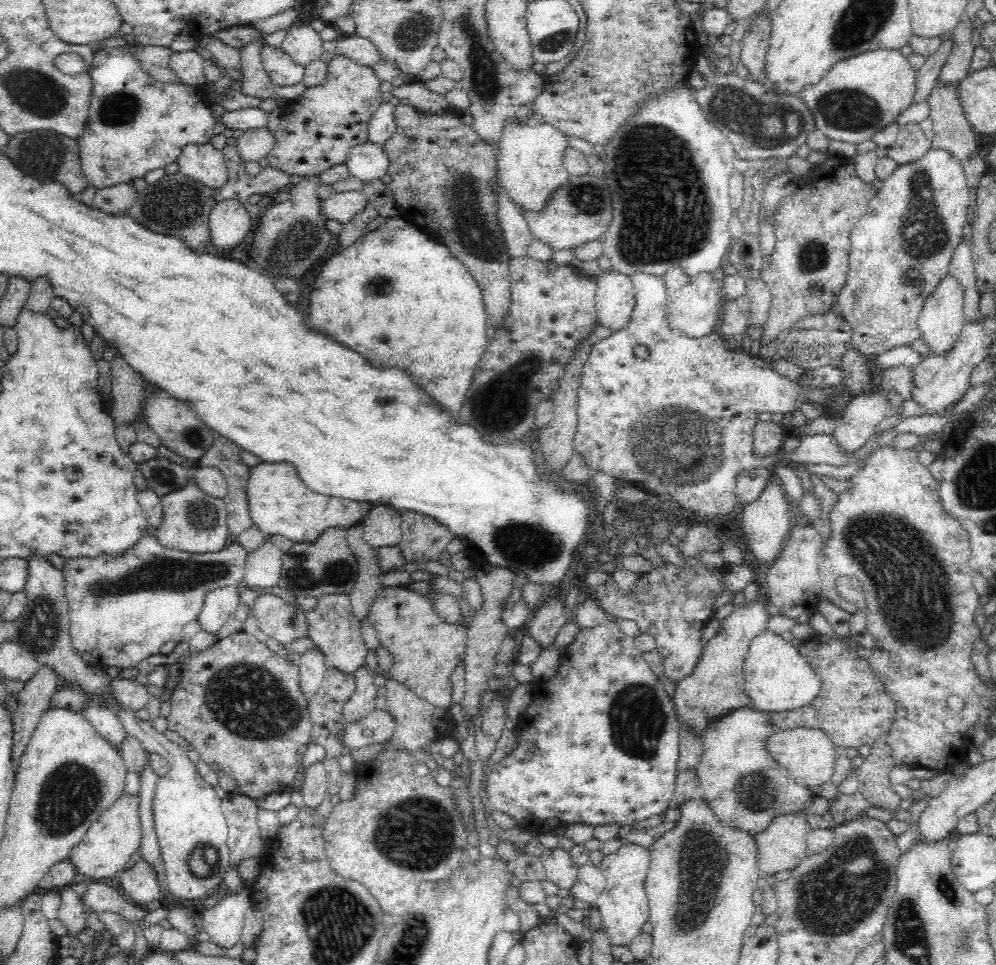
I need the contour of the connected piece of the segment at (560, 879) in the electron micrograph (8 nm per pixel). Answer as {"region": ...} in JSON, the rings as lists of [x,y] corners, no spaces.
{"region":[[[563,847],[545,848],[539,860],[546,868],[545,878],[558,884],[559,888],[570,889],[576,882],[580,866]]]}

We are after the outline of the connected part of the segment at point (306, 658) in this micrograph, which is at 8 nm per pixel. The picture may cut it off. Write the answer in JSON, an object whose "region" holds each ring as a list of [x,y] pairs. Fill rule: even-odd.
{"region":[[[318,648],[308,650],[298,656],[300,693],[307,700],[314,697],[323,684],[324,673],[327,669],[324,657]]]}

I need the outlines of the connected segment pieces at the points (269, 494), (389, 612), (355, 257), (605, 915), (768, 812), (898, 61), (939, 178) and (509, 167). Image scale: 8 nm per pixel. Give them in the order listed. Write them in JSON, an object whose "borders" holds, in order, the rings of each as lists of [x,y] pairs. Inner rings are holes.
{"borders":[[[[262,461],[250,467],[246,492],[247,509],[254,526],[258,527],[260,532],[264,532],[269,537],[279,534],[284,536],[284,538],[289,538],[293,544],[296,542],[313,542],[324,530],[330,527],[347,529],[354,523],[360,523],[364,516],[367,515],[368,509],[372,506],[370,502],[356,502],[345,498],[328,498],[328,496],[322,496],[322,494],[316,494],[316,492],[308,490],[300,482],[294,466],[287,462],[269,463]]],[[[406,587],[388,588],[380,590],[377,599],[372,604],[370,610],[370,622],[377,630],[379,642],[384,645],[394,657],[394,664],[387,674],[395,682],[404,684],[412,690],[417,698],[425,700],[428,704],[440,709],[450,708],[452,697],[451,674],[459,664],[463,664],[465,659],[467,643],[466,625],[446,623],[438,619],[432,603],[426,596],[410,592]]],[[[398,215],[392,217],[386,223],[382,224],[375,230],[371,230],[364,236],[354,241],[354,244],[341,249],[336,255],[326,258],[322,270],[318,272],[312,292],[310,292],[310,326],[328,334],[330,338],[346,344],[348,348],[360,352],[366,356],[366,360],[374,366],[398,366],[398,368],[406,368],[412,378],[432,396],[436,398],[436,402],[440,402],[442,406],[446,406],[454,416],[460,414],[462,404],[464,404],[468,389],[472,384],[474,374],[478,362],[486,351],[489,340],[486,337],[487,314],[485,311],[484,297],[482,296],[482,289],[474,279],[472,271],[464,265],[460,259],[454,257],[448,246],[444,245],[434,234],[428,232],[424,228],[417,226]]],[[[623,842],[616,852],[605,854],[600,867],[606,879],[606,886],[600,892],[596,905],[602,917],[603,931],[611,944],[629,945],[635,936],[642,933],[642,926],[648,922],[650,907],[646,894],[646,876],[652,862],[652,851],[642,845]]],[[[743,706],[712,720],[704,731],[703,751],[696,765],[708,806],[726,825],[738,826],[752,834],[762,832],[777,814],[805,810],[817,794],[798,784],[768,753],[768,738],[776,731],[770,722],[770,714],[770,711]]],[[[874,49],[836,62],[816,85],[806,85],[798,96],[812,113],[815,129],[830,140],[850,144],[870,140],[872,134],[890,126],[890,122],[912,105],[917,72],[899,49]]],[[[932,147],[916,160],[899,164],[888,178],[882,180],[883,186],[872,198],[867,214],[854,225],[846,280],[838,300],[842,317],[853,328],[853,348],[858,353],[872,358],[896,346],[911,346],[923,340],[924,335],[918,326],[920,311],[939,280],[948,273],[970,206],[962,164],[948,150]]],[[[515,118],[506,122],[499,143],[497,174],[500,185],[508,191],[512,201],[520,208],[540,212],[558,186],[568,180],[569,172],[564,167],[564,152],[569,148],[569,138],[549,123],[529,119],[523,124]]]]}

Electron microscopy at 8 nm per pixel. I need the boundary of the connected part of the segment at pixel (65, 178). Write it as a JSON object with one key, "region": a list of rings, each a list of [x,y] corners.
{"region":[[[29,131],[13,135],[6,148],[6,154],[16,168],[22,168],[22,172],[41,182],[57,182],[77,198],[90,186],[80,164],[80,144],[76,139],[67,138],[54,131]]]}

